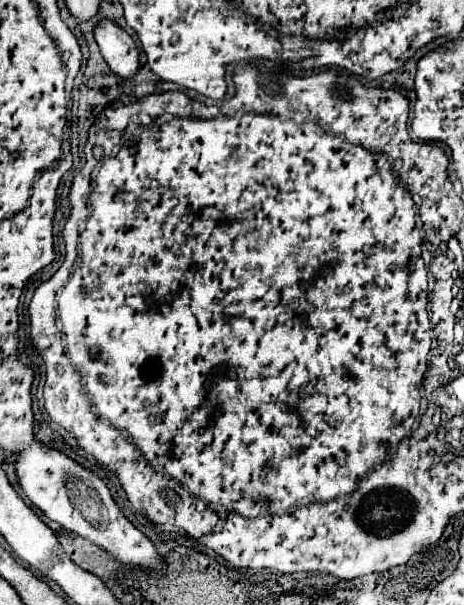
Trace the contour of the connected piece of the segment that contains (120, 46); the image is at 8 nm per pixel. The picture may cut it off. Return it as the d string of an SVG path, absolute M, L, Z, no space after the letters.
M101 19L95 25L95 41L113 73L121 75L123 79L131 79L137 73L139 51L117 21Z

